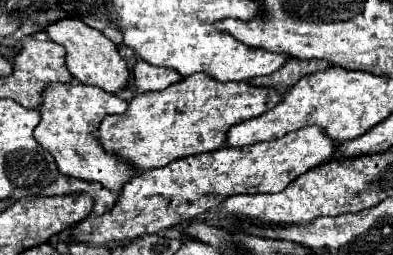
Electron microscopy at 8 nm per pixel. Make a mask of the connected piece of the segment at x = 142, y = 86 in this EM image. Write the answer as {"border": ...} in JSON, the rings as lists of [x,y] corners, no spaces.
{"border":[[[137,60],[131,76],[133,76],[133,86],[137,92],[159,92],[179,80],[179,74],[171,72],[171,68],[151,66],[143,60]]]}

